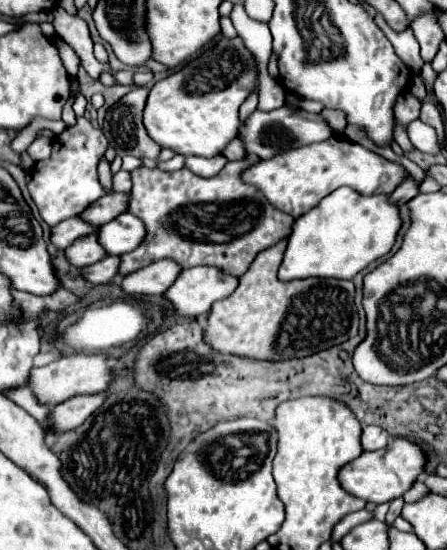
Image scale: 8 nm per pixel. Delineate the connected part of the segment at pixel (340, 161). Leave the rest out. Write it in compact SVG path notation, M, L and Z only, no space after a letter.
M342 136L280 152L268 160L258 160L252 166L246 166L242 172L242 182L256 186L268 198L268 202L272 202L272 206L292 214L294 218L300 218L304 212L312 210L324 196L340 186L348 186L364 196L392 194L392 190L396 190L396 186L400 186L400 182L406 178L408 170L398 162L386 160L362 144Z

